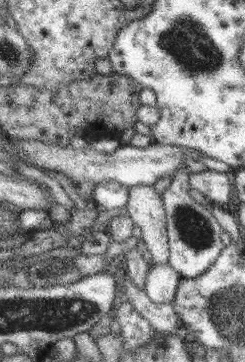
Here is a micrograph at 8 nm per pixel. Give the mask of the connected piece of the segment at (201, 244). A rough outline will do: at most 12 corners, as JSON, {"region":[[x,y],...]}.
{"region":[[187,170],[162,192],[169,256],[182,279],[220,255],[223,232],[188,194]]}

